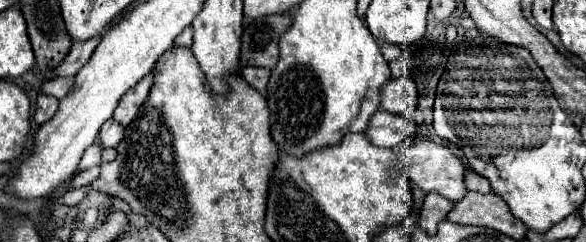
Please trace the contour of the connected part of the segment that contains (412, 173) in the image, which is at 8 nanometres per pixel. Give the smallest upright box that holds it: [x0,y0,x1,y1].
[395,140,467,202]

